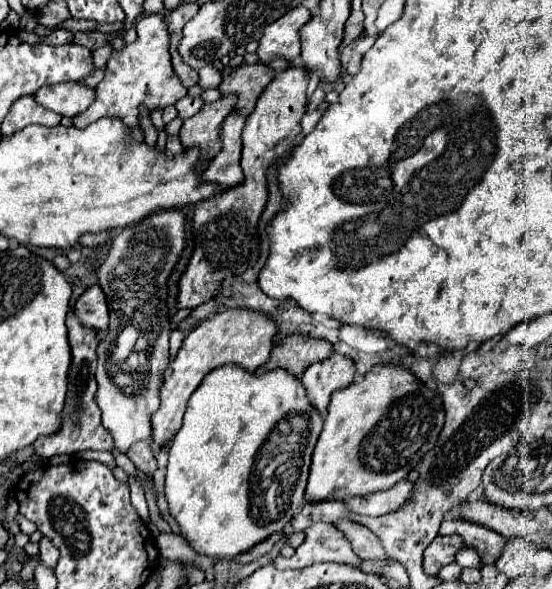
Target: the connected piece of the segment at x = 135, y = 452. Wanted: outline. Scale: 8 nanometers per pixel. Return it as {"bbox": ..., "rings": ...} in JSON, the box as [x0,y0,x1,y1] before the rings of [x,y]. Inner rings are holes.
{"bbox":[129,441,157,475],"rings":[[[141,441],[139,445],[135,443],[131,449],[129,449],[129,459],[135,463],[135,467],[139,471],[143,471],[145,475],[153,475],[157,471],[157,461],[155,461],[155,451],[151,447],[149,441]]]}

